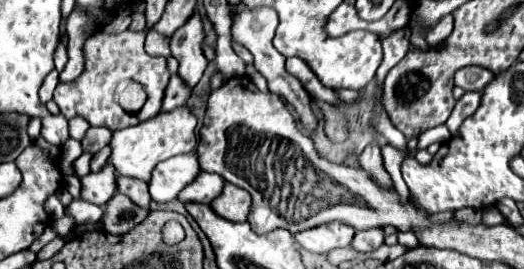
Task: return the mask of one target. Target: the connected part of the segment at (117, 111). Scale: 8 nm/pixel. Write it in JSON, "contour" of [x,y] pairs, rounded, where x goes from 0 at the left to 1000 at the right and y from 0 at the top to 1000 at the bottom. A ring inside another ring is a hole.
{"contour":[[[185,119],[177,141],[162,156],[162,260],[139,305],[113,305],[101,349],[116,424],[132,446],[139,431],[162,439],[174,468],[208,468],[212,483],[235,483],[242,468],[258,468],[284,439],[296,439],[307,416],[307,364],[315,357],[315,320],[323,312],[319,223],[307,208],[284,208],[273,186],[277,119],[231,119],[204,126]],[[231,297],[261,297],[277,312],[281,387],[265,416],[239,416],[219,372],[219,320]]]}

